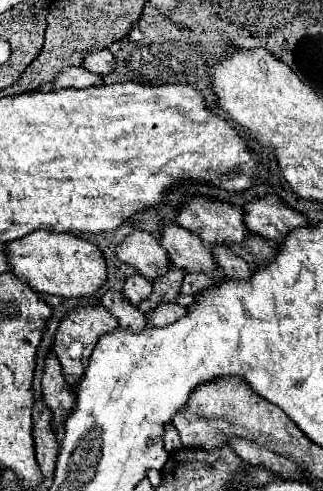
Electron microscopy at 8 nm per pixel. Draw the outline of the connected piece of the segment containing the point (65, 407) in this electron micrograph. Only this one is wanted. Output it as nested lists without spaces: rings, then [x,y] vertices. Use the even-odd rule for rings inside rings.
[[[53,350],[45,360],[41,384],[43,384],[43,398],[47,400],[53,412],[53,426],[55,430],[59,430],[75,404],[75,390],[71,390],[73,386],[67,386],[67,378],[63,376],[61,362]]]

